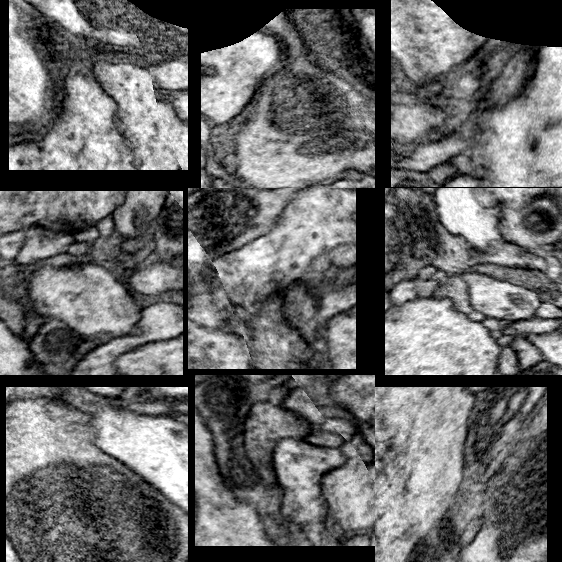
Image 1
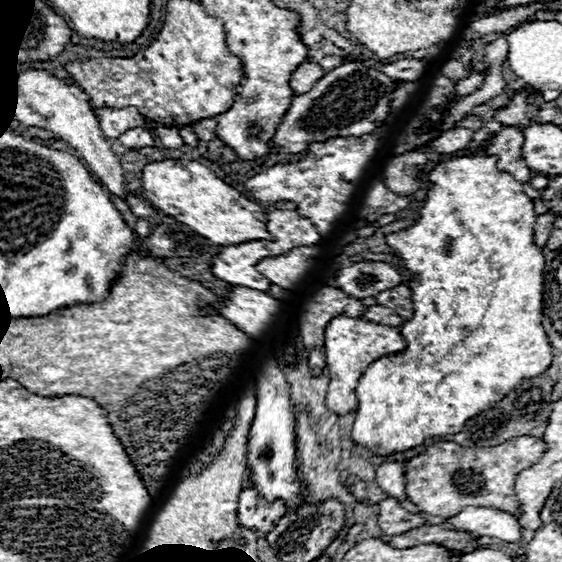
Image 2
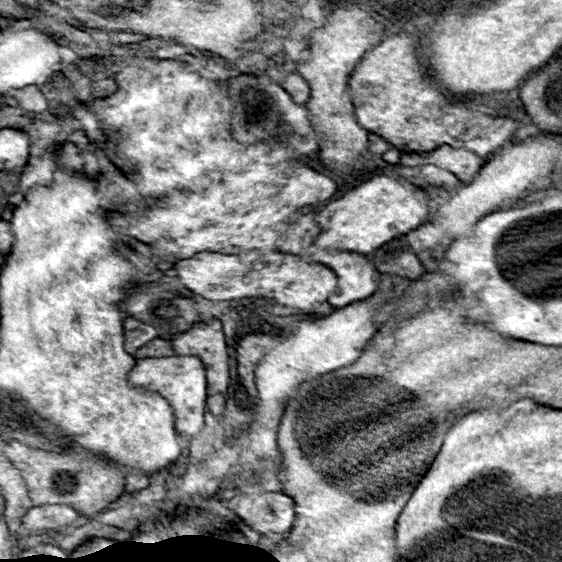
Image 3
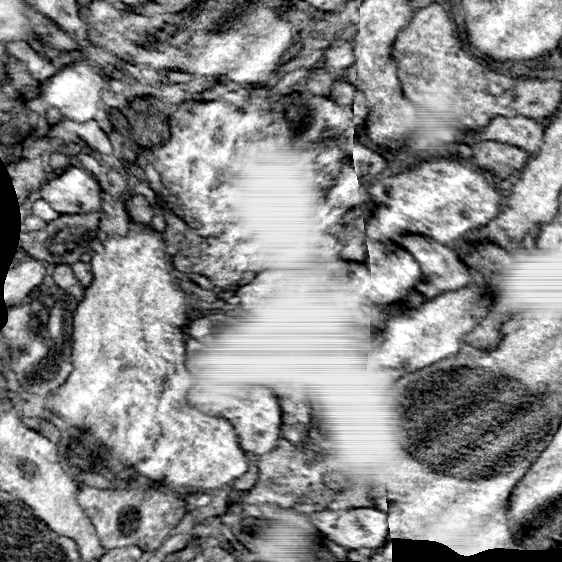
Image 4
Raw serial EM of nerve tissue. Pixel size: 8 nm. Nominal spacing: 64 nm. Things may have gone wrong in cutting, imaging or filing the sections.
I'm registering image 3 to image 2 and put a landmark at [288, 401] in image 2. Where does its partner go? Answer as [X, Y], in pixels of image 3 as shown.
[244, 436]

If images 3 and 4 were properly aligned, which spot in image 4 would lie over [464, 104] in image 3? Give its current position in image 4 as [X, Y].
[507, 69]

